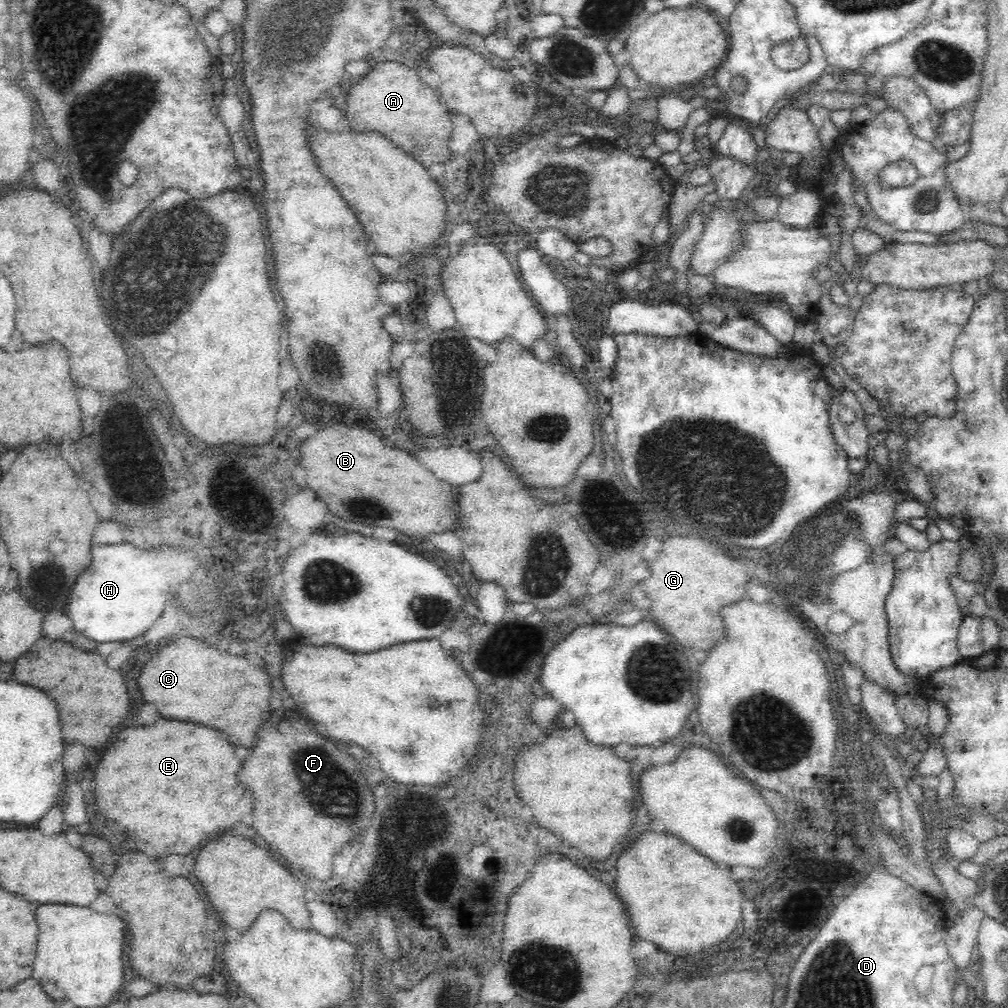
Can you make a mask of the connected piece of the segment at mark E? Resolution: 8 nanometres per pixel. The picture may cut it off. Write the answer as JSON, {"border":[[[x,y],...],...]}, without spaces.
{"border":[[[158,718],[152,726],[138,726],[138,728],[124,728],[116,734],[116,740],[108,744],[108,748],[104,750],[96,770],[94,770],[94,798],[96,798],[96,806],[98,812],[104,814],[110,820],[116,820],[118,826],[126,832],[126,834],[134,834],[136,838],[140,838],[142,842],[150,844],[158,856],[168,856],[168,854],[188,854],[194,846],[198,846],[202,842],[202,838],[218,828],[230,826],[234,822],[238,822],[242,818],[242,814],[250,812],[250,790],[238,782],[236,778],[238,772],[238,758],[234,756],[234,746],[226,740],[226,736],[214,728],[206,728],[206,726],[196,726],[190,722],[178,722],[178,720],[166,720],[166,718]]]}

